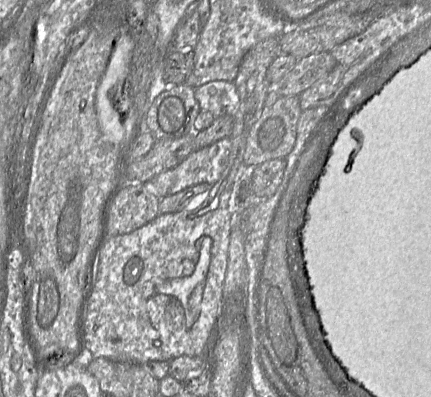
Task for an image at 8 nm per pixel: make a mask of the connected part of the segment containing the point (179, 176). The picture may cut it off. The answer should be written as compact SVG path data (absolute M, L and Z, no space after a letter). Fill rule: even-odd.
M230 137L202 149L195 149L180 164L143 183L151 194L162 199L200 183L214 185L228 165Z

